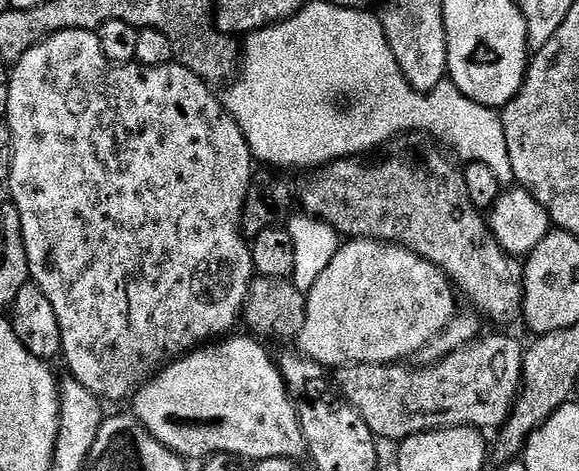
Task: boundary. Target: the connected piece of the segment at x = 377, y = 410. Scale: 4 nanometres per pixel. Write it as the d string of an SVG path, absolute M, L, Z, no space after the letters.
M494 332L498 334L490 334L479 336L474 341L462 346L458 350L453 350L445 358L440 358L436 362L429 364L421 364L422 366L406 366L410 364L352 364L351 366L339 366L336 370L336 390L345 398L348 404L352 404L352 408L356 408L356 412L360 412L360 416L364 416L364 424L368 424L368 428L374 430L374 437L379 440L394 442L393 444L401 444L406 438L411 438L417 434L423 434L429 430L443 430L444 428L456 428L457 426L471 426L474 430L483 432L497 431L508 420L508 416L514 407L514 401L518 399L518 391L522 389L522 355L524 353L523 343L518 343L516 339L509 338L509 333Z

